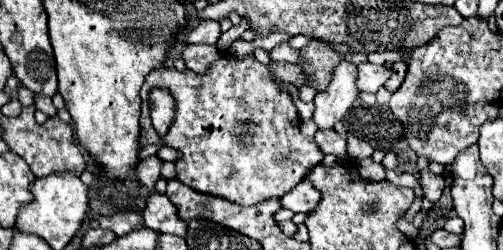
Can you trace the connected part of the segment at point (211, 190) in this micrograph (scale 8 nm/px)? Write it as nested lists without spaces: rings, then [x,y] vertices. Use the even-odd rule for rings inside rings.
[[[230,50],[220,52],[220,58],[204,74],[188,68],[178,72],[174,66],[156,68],[146,76],[140,90],[142,146],[164,144],[178,150],[176,178],[202,194],[220,196],[240,206],[280,198],[324,158],[314,138],[302,136],[298,110],[280,84],[302,88],[306,74],[288,62],[262,64],[254,56],[238,58]],[[154,86],[166,86],[178,102],[176,120],[164,138],[150,124],[148,90]]]

